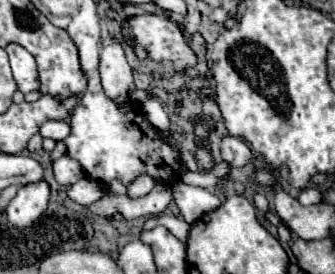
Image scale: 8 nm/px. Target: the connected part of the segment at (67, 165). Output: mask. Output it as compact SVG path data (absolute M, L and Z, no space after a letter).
M62 156L62 158L54 160L52 170L54 170L54 178L56 178L56 182L62 184L62 186L68 186L68 184L72 184L74 180L78 180L78 178L84 176L82 168L80 168L78 164L74 166L74 160L70 160L68 156Z

